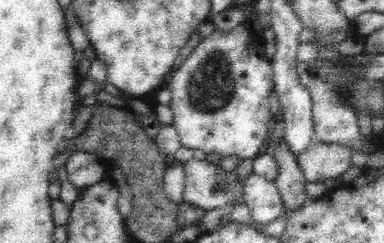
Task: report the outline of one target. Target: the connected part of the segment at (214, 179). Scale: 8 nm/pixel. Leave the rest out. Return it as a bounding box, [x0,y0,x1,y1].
[182,159,244,213]

